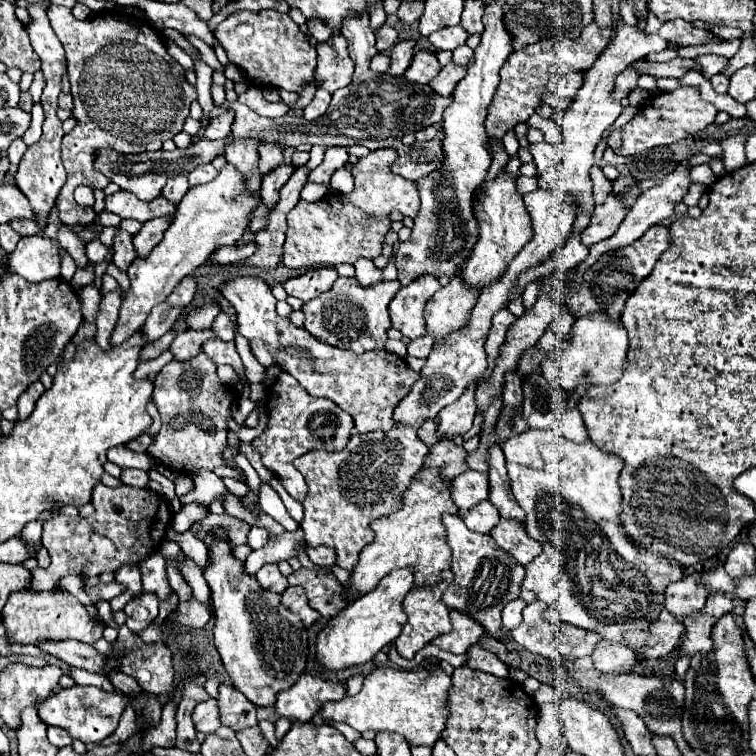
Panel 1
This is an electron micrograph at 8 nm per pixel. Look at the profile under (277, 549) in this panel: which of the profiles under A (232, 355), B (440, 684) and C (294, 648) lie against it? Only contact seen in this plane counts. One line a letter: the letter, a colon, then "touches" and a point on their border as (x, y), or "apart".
A: apart
B: apart
C: touches (244, 570)

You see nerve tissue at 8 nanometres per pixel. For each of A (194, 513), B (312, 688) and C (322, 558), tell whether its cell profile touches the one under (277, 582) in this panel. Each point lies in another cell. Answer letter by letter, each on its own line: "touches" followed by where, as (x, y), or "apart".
A: apart
B: apart
C: apart

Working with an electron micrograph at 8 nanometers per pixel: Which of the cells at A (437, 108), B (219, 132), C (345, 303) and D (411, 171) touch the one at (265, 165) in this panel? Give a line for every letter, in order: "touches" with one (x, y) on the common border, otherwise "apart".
A: touches (272, 142)
B: apart
C: apart
D: apart

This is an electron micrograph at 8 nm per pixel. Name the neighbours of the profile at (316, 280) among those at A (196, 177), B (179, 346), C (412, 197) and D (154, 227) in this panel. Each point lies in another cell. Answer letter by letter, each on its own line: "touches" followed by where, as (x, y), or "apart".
A: apart
B: apart
C: touches (320, 266)
D: apart

